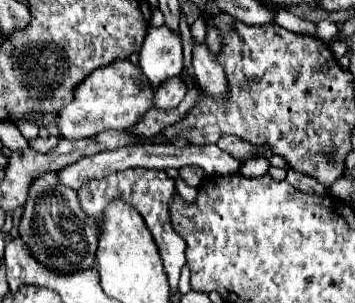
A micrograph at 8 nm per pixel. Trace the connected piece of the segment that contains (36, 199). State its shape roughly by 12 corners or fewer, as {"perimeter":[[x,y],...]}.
{"perimeter":[[56,173],[32,183],[20,235],[44,265],[94,267],[100,227]]}

